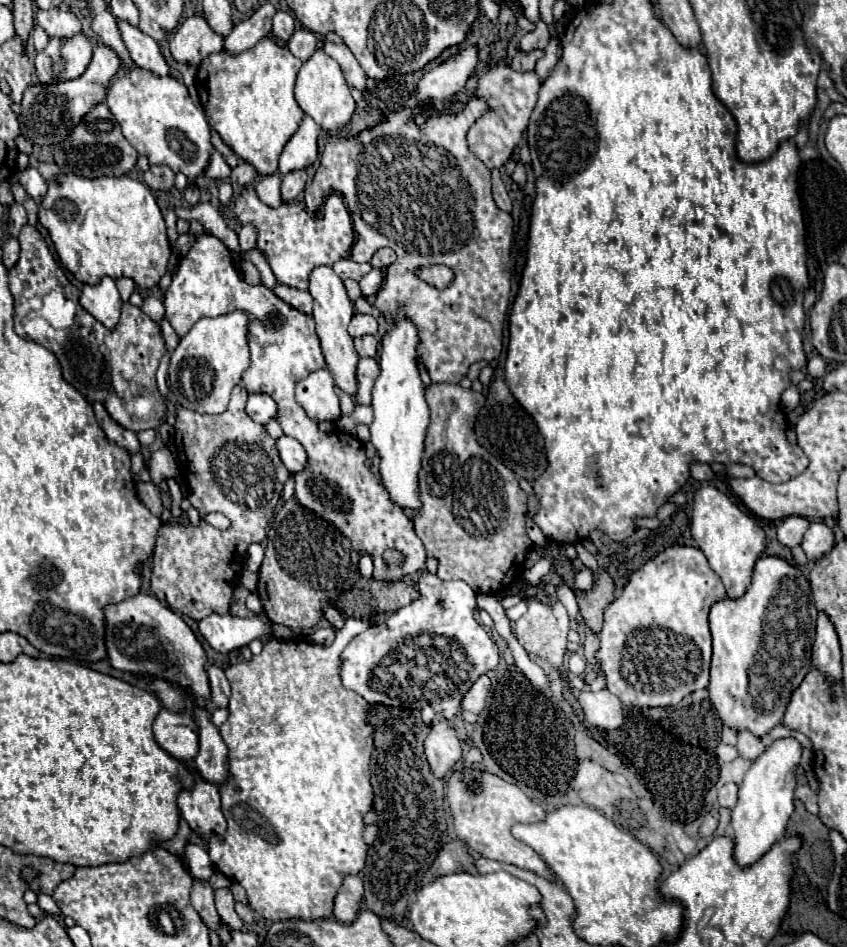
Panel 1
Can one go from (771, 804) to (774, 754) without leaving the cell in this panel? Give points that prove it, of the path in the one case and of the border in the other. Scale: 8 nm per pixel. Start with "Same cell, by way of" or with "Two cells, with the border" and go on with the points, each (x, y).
Same cell, by way of (771, 777)

